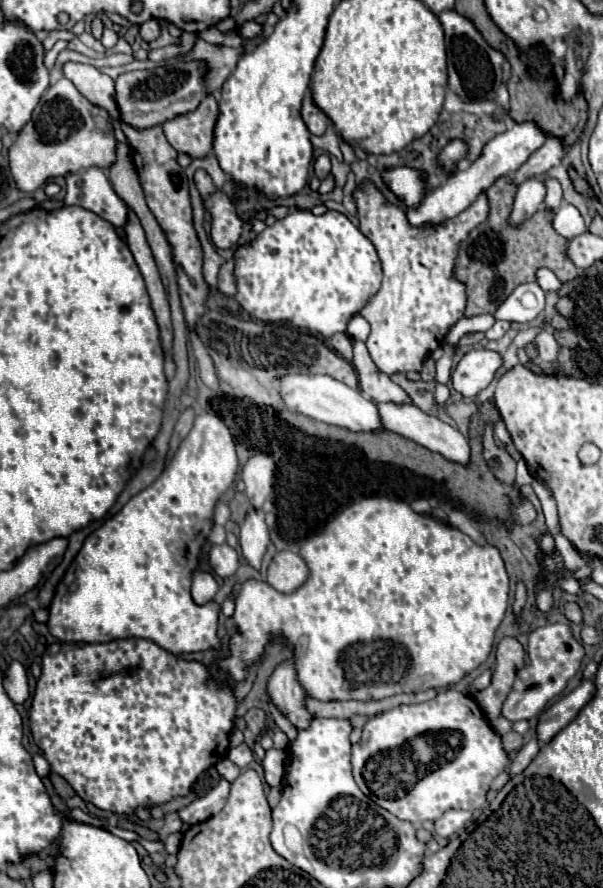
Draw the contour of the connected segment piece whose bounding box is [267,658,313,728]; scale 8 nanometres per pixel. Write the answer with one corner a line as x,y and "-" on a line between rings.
287,658
279,666
275,666
267,692
277,710
281,710
295,728
307,728
311,724
313,716
305,708
305,692
299,684
293,658

